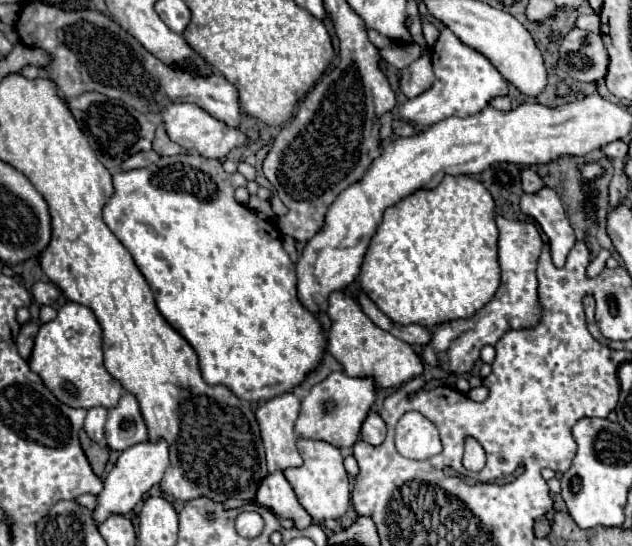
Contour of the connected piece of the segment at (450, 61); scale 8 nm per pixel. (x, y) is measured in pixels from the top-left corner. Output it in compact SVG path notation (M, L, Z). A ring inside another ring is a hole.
M443 28L435 46L431 48L431 62L435 72L435 82L429 90L419 94L413 100L405 100L399 104L401 118L409 120L417 128L427 128L437 120L445 120L449 116L471 116L483 110L495 96L505 96L509 90L507 80L499 74L499 70L489 62L487 56L477 52L471 46L465 46L451 30Z

